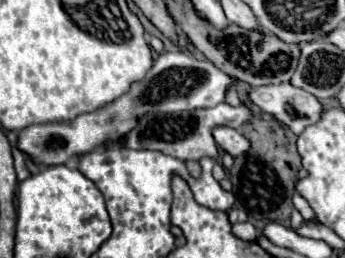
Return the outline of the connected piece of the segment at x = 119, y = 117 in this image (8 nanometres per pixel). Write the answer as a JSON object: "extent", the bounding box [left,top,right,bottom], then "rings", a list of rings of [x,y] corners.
{"extent":[18,52,236,166],"rings":[[[162,52],[154,68],[146,74],[146,78],[130,88],[124,96],[114,100],[112,104],[90,112],[80,114],[72,122],[48,122],[34,124],[18,134],[18,148],[32,156],[32,160],[40,166],[64,164],[72,156],[80,156],[102,148],[108,140],[122,138],[128,130],[136,126],[138,116],[148,112],[176,112],[176,110],[196,110],[210,108],[224,102],[230,86],[236,86],[236,80],[230,74],[224,74],[208,60],[198,60],[190,52]]]}

